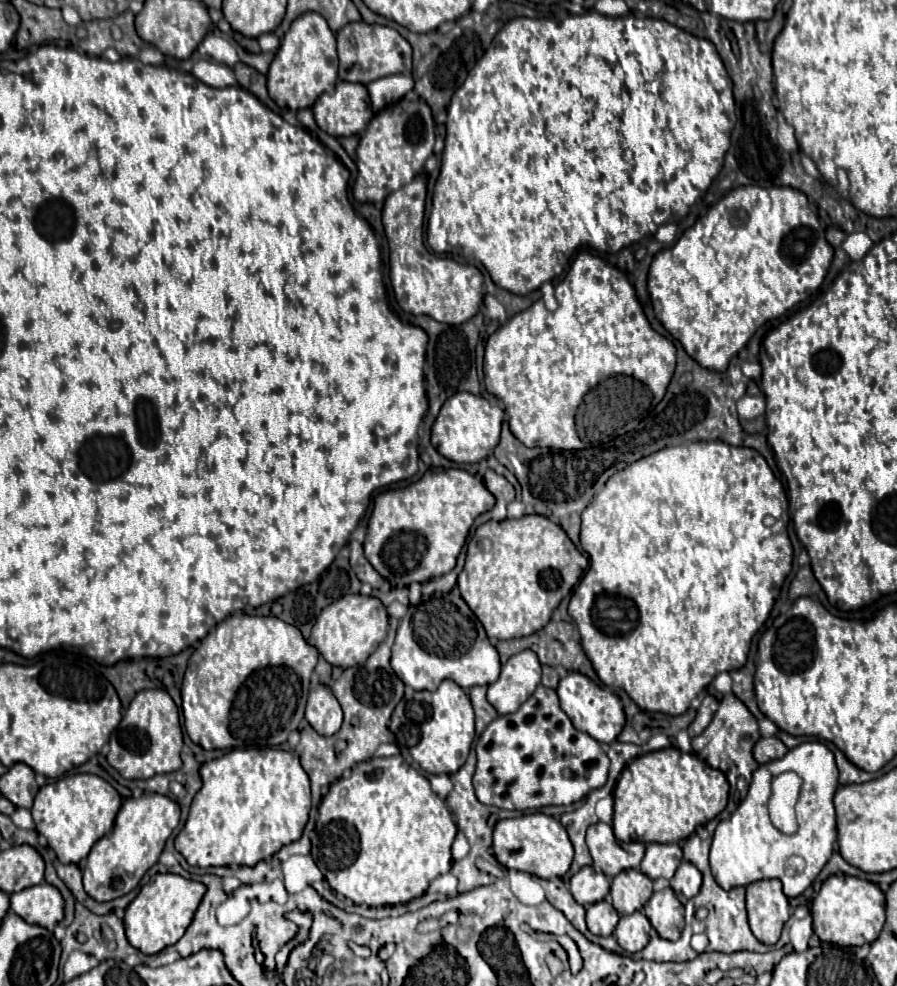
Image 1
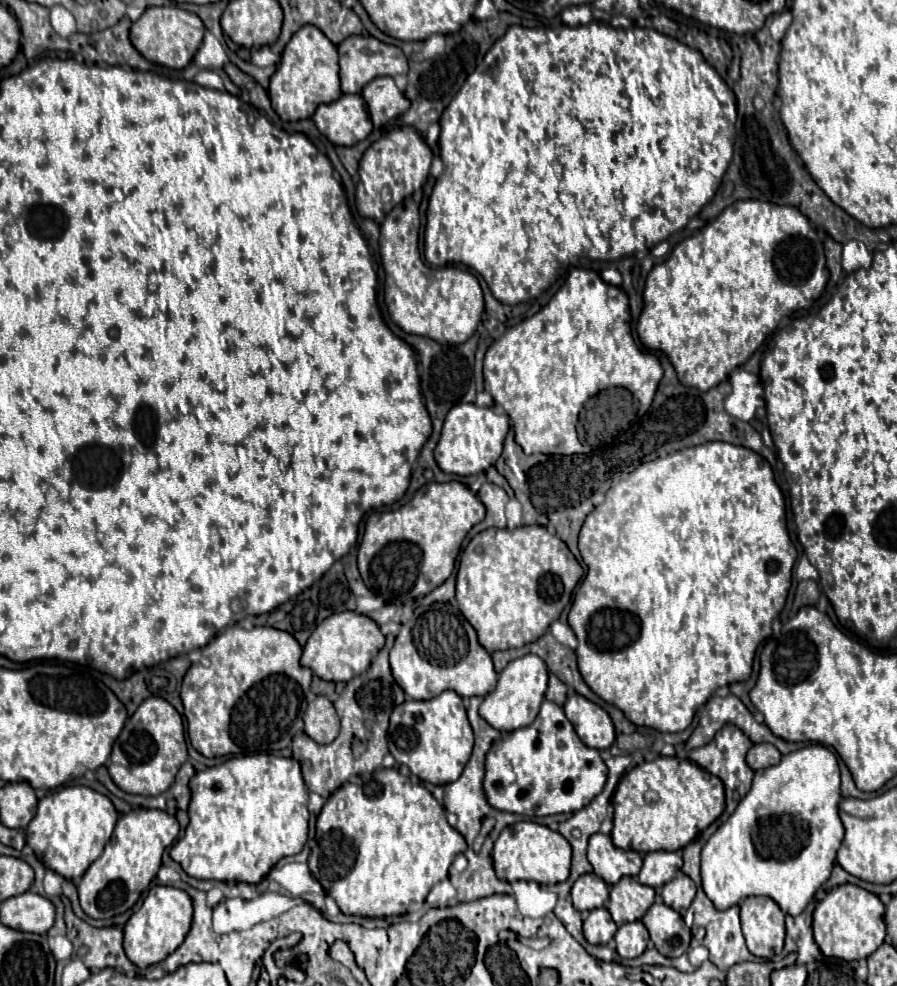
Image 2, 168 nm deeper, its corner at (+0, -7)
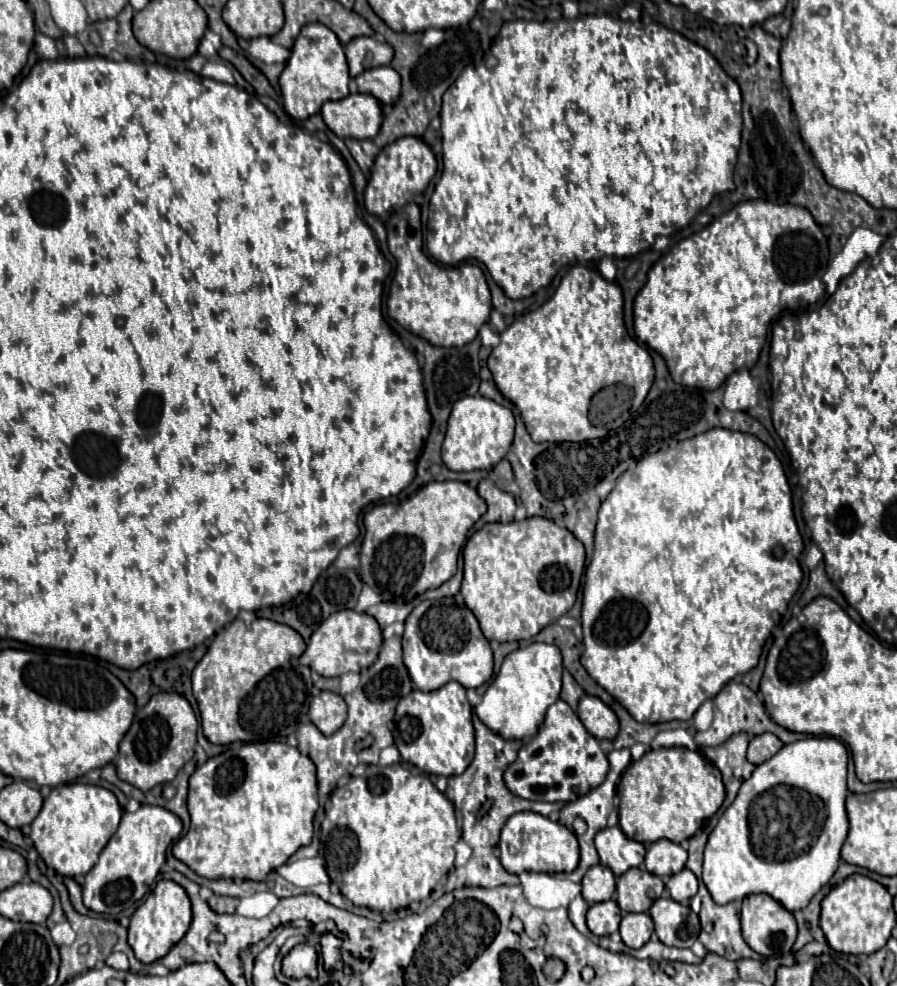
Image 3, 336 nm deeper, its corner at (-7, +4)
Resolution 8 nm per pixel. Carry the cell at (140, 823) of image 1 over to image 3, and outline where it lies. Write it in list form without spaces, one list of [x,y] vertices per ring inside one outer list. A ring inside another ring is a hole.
[[[141,805],[137,811],[125,811],[119,829],[113,833],[109,843],[99,855],[99,861],[85,875],[83,903],[87,909],[97,913],[115,915],[133,903],[137,903],[151,883],[155,881],[161,865],[165,863],[167,847],[181,835],[181,819],[159,805]]]

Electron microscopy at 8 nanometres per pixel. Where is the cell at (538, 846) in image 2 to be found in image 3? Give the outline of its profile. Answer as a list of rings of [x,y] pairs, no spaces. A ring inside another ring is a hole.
[[[523,811],[515,813],[507,819],[503,831],[501,831],[501,865],[509,873],[523,873],[523,871],[543,871],[543,873],[571,873],[579,863],[579,843],[573,831],[569,831],[565,825],[551,821],[545,815]]]

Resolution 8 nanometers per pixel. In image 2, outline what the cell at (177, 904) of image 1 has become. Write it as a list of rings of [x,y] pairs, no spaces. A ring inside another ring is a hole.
[[[160,884],[150,888],[142,908],[136,914],[132,914],[124,926],[124,952],[128,960],[138,968],[148,968],[152,964],[162,962],[170,952],[174,952],[182,944],[186,932],[190,930],[190,922],[192,900],[184,890]]]

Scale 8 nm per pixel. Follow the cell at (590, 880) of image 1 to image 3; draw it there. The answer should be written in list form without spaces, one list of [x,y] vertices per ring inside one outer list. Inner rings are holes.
[[[593,865],[585,873],[581,887],[583,887],[581,895],[585,897],[585,901],[589,905],[599,903],[599,901],[607,901],[615,895],[615,875],[605,865]]]

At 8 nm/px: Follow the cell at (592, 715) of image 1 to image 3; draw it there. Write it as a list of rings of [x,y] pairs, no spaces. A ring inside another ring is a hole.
[[[585,695],[579,701],[577,715],[583,721],[585,729],[597,737],[597,739],[615,739],[619,731],[617,715],[599,699],[593,695]]]

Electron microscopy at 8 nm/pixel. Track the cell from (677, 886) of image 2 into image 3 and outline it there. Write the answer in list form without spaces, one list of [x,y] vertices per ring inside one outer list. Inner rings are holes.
[[[683,869],[681,873],[671,875],[665,887],[667,887],[671,899],[675,899],[679,903],[687,903],[697,893],[697,885],[699,885],[699,881],[697,881],[695,873],[689,869]]]

